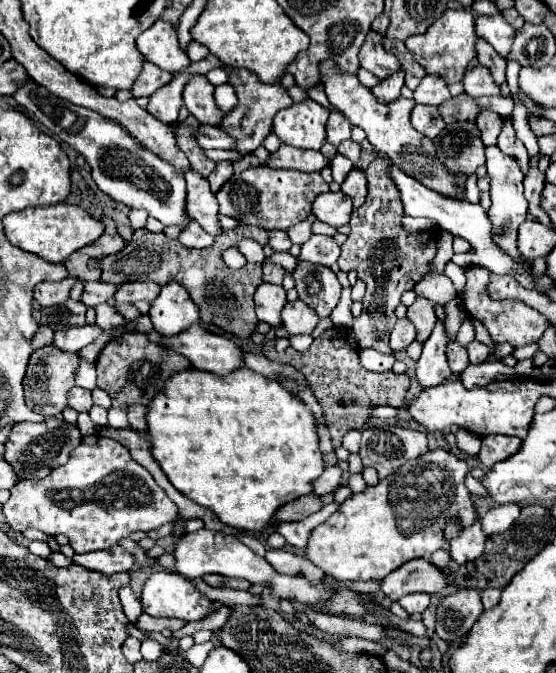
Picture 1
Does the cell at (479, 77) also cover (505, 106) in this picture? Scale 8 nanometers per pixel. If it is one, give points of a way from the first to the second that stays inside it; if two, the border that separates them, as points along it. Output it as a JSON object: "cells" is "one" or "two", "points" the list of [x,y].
{"cells":"two","points":[[476,99],[478,99],[479,97],[502,96]]}

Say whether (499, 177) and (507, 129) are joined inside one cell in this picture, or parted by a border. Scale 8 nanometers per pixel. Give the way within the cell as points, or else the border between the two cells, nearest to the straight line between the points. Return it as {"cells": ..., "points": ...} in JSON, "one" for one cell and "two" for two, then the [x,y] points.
{"cells":"two","points":[[497,145],[498,148],[500,148],[500,150],[505,155],[511,156],[514,160],[516,160],[516,162],[520,165],[522,172],[525,175]]}

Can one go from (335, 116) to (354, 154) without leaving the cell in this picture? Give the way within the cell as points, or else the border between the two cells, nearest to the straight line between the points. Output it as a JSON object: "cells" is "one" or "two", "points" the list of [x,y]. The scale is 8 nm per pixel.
{"cells":"two","points":[[337,147],[341,143],[344,143],[344,140],[351,139]]}

